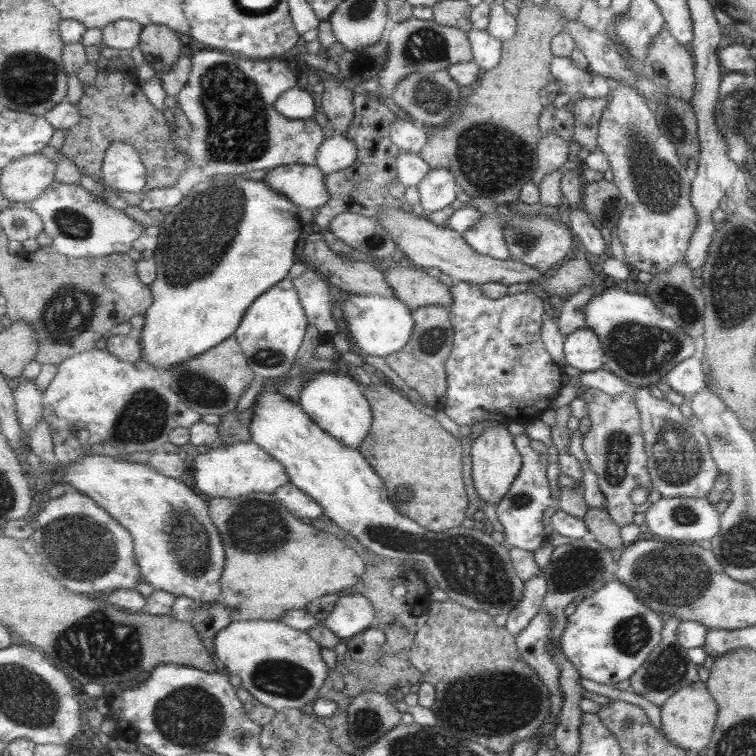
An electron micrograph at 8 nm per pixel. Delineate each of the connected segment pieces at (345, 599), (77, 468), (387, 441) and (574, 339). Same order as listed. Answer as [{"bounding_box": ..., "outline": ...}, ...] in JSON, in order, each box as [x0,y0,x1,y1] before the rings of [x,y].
[{"bounding_box":[323,594,376,640],"outline":[[[362,594],[343,595],[323,622],[343,640],[365,632],[376,620],[375,605]]]},{"bounding_box":[60,453,225,601],"outline":[[[91,453],[67,466],[60,466],[63,481],[75,490],[85,493],[106,512],[115,517],[134,536],[135,554],[144,580],[153,588],[171,592],[177,597],[186,596],[201,601],[217,601],[221,598],[221,579],[225,568],[225,548],[211,520],[210,502],[175,478],[165,475],[149,463],[128,462],[125,458]]]},{"bounding_box":[359,378,469,532],"outline":[[[375,378],[372,384],[362,387],[361,390],[374,410],[374,426],[359,451],[371,464],[375,464],[375,470],[379,472],[379,476],[387,480],[387,488],[391,492],[391,500],[395,500],[395,506],[405,516],[413,518],[433,532],[445,532],[461,526],[469,510],[469,496],[463,482],[461,442],[449,430],[445,430],[439,424],[439,420],[435,420],[431,414],[427,416],[425,412],[417,410],[415,404],[407,400],[405,395],[399,394],[397,389],[393,390],[390,383],[379,383]]]},{"bounding_box":[562,327,605,373],"outline":[[[589,327],[575,329],[564,336],[562,348],[566,369],[574,373],[604,368],[605,354],[599,339]]]}]

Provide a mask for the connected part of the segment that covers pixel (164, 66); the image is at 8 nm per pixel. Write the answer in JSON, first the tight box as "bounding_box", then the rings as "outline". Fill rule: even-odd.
{"bounding_box":[138,25,184,76],"outline":[[[166,25],[145,26],[138,48],[157,76],[167,76],[183,55],[184,38]],[[183,46],[183,48],[181,48]]]}

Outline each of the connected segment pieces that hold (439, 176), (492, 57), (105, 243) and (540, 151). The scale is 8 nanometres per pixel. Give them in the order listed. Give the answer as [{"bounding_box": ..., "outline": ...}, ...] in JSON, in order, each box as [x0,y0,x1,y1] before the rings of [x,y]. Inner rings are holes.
[{"bounding_box":[417,168,460,212],"outline":[[[445,168],[431,170],[417,188],[420,192],[418,209],[435,212],[447,206],[457,205],[457,190],[460,187],[453,172]]]},{"bounding_box":[469,29,502,72],"outline":[[[477,29],[471,30],[469,36],[474,52],[473,60],[479,64],[483,72],[493,70],[502,59],[502,41],[486,31]]]},{"bounding_box":[29,180,146,258],"outline":[[[59,180],[31,201],[29,206],[41,215],[44,232],[52,239],[52,245],[58,252],[73,258],[99,258],[127,253],[146,227],[135,222],[123,210],[103,204],[98,195],[80,184],[65,184]]]},{"bounding_box":[531,131,568,185],"outline":[[[545,131],[538,139],[537,146],[537,170],[531,182],[537,185],[544,175],[550,174],[563,166],[567,160],[568,141],[553,134],[553,131]]]}]

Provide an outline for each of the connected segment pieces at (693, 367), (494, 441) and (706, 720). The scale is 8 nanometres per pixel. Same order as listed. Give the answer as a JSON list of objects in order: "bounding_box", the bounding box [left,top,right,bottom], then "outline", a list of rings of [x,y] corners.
[{"bounding_box":[663,354,705,401],"outline":[[[696,354],[679,362],[663,379],[669,387],[690,401],[705,386],[705,369]]]},{"bounding_box":[470,421,523,506],"outline":[[[507,421],[485,428],[472,440],[470,457],[472,458],[472,479],[476,492],[481,500],[498,506],[510,491],[523,468],[521,453],[516,446],[516,436],[507,428]]]},{"bounding_box":[659,681,718,752],"outline":[[[695,681],[676,690],[659,708],[660,733],[665,740],[673,741],[679,748],[700,752],[711,739],[718,717],[717,703],[707,692],[703,681]]]}]

